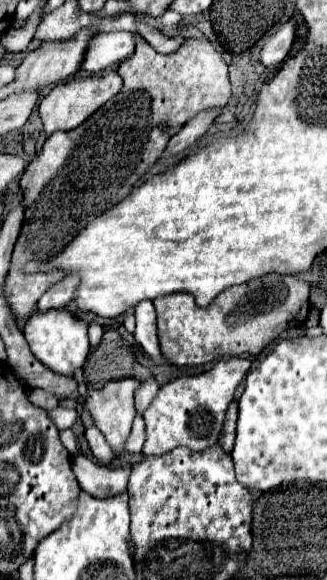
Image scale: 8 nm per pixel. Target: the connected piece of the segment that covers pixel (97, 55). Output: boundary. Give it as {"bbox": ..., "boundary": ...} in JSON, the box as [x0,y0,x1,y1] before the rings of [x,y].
{"bbox":[80,31,134,75],"boundary":[[[112,31],[112,33],[96,33],[86,47],[84,61],[80,69],[88,75],[106,71],[118,61],[128,59],[134,53],[134,35],[128,31]]]}

